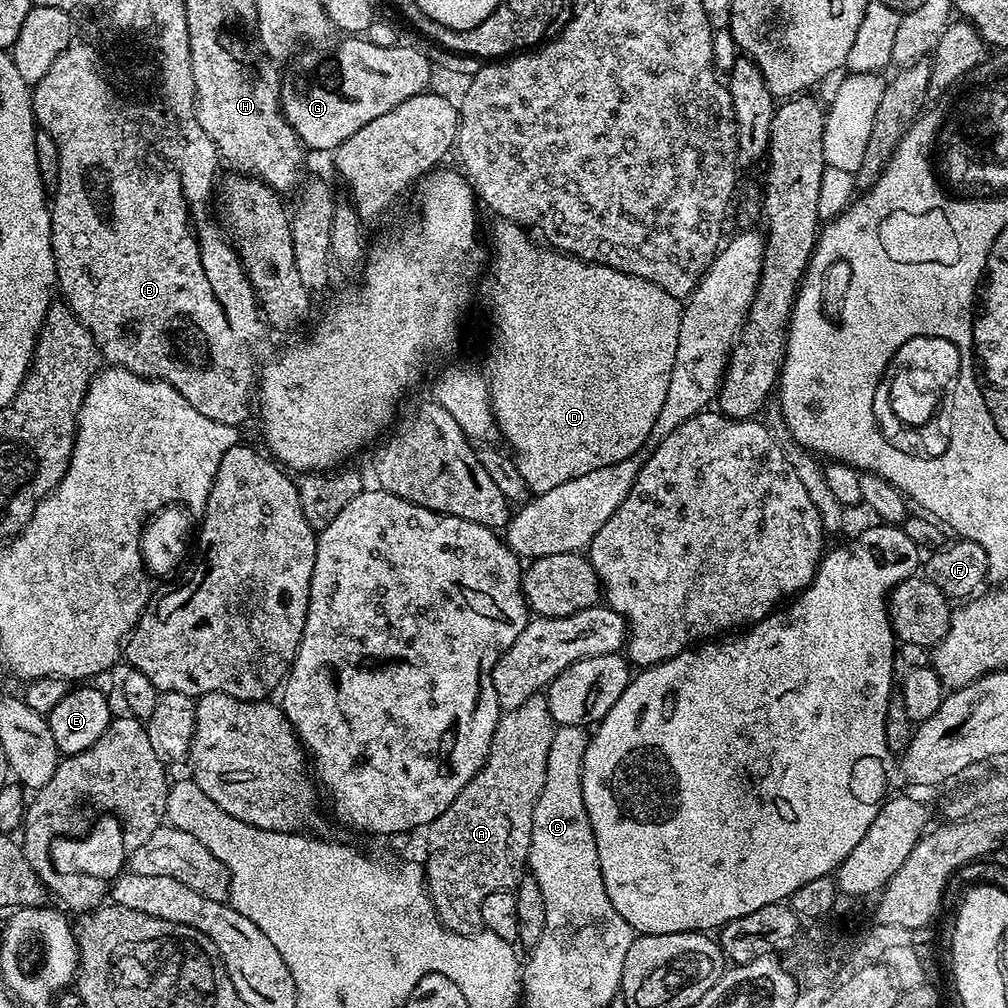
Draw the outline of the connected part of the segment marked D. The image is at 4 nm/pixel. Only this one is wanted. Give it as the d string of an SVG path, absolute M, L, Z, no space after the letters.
M500 222L500 225L498 225L498 226L497 226L497 228L496 228L496 261L494 261L494 262L493 262L493 264L492 264L492 276L490 276L490 283L491 283L491 284L493 284L493 286L495 286L495 288L496 288L496 316L497 316L497 318L498 318L498 320L497 320L497 321L496 321L496 323L495 323L495 334L496 334L496 335L497 335L497 336L498 336L498 351L496 351L496 365L495 365L495 366L494 366L494 375L496 375L496 396L495 396L495 398L493 398L493 399L492 399L492 401L491 401L491 404L492 404L492 413L493 413L493 415L495 415L495 416L496 416L496 421L497 421L497 423L498 423L498 424L499 424L499 425L500 425L500 435L501 435L501 437L503 437L503 439L504 439L504 440L505 440L505 441L506 441L506 442L507 442L507 439L508 439L508 444L509 444L509 446L510 446L510 447L512 447L512 448L513 448L513 450L514 450L514 451L516 451L516 456L517 456L517 460L516 460L516 468L517 468L517 470L518 470L518 471L520 471L520 476L521 476L521 478L522 478L522 479L524 479L524 484L525 484L525 486L526 486L526 487L528 487L528 488L529 488L529 490L530 490L530 491L529 491L529 493L532 493L532 494L539 494L539 493L542 493L542 492L545 492L545 491L546 491L546 490L554 490L554 486L562 486L562 482L570 482L570 478L582 478L582 474L590 474L590 470L602 470L602 466L614 466L614 462L622 462L622 461L623 461L623 460L625 460L625 459L626 459L626 458L630 458L630 457L631 457L631 456L635 456L635 455L637 455L637 453L639 453L639 452L640 452L640 451L641 451L641 450L640 450L640 449L639 449L639 448L640 448L640 447L642 447L642 446L643 446L643 447L645 447L645 445L647 445L647 444L648 444L648 435L649 435L649 434L650 434L650 430L651 430L651 429L652 429L652 427L653 427L653 426L654 426L654 421L655 421L655 420L656 420L656 419L657 419L657 418L658 418L658 414L662 414L662 402L666 402L666 390L670 390L670 374L671 374L671 373L672 373L672 367L673 367L673 366L674 366L674 354L675 354L675 353L676 353L676 351L677 351L677 350L678 350L678 330L679 330L679 329L680 329L680 313L681 313L681 311L682 311L682 304L681 304L681 301L679 301L679 300L676 300L676 299L674 299L674 298L673 298L673 297L672 297L672 296L671 296L671 295L670 295L670 294L666 294L666 290L662 290L662 286L658 286L658 285L657 285L657 284L655 284L655 283L654 283L654 282L650 282L650 281L649 281L649 280L643 280L643 279L642 279L642 278L638 278L638 277L637 277L637 276L631 276L631 275L630 275L630 274L626 274L626 273L625 273L625 272L619 272L619 271L618 271L618 270L614 270L614 269L613 269L613 268L611 268L611 267L610 267L610 266L606 266L606 265L605 265L605 264L594 264L594 263L592 263L592 261L591 261L591 260L580 260L580 259L578 259L578 257L576 257L576 256L568 256L568 255L567 255L567 254L566 254L566 253L565 253L565 252L557 252L557 251L555 251L555 250L553 250L553 249L552 249L552 248L551 248L551 247L548 247L548 246L540 246L540 247L544 247L544 248L535 248L535 246L534 246L534 245L532 245L532 240L531 240L531 239L532 239L532 240L533 240L533 237L532 237L532 236L531 236L531 235L529 235L529 233L528 233L528 232L527 232L527 231L525 231L525 229L524 229L524 228L523 228L523 227L521 227L521 225L519 225L519 224L517 224L517 223L515 223L515 222Z

